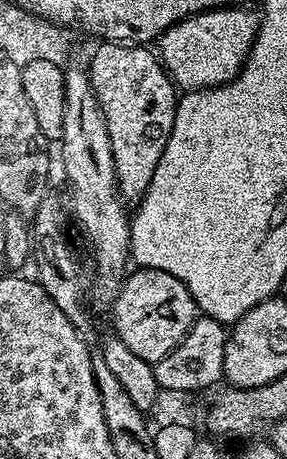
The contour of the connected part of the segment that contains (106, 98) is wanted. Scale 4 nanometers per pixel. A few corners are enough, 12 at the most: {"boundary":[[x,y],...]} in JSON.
{"boundary":[[144,45],[87,69],[122,199],[147,192],[179,94]]}

